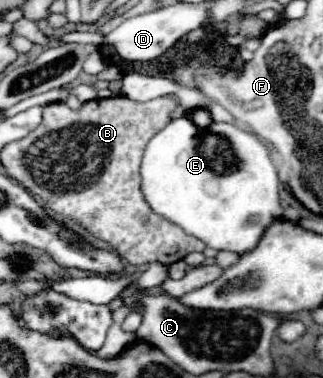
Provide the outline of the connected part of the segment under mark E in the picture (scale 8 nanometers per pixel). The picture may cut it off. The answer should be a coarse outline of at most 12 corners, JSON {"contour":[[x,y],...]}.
{"contour":[[188,116],[148,142],[152,210],[246,254],[284,216],[266,146]]}

